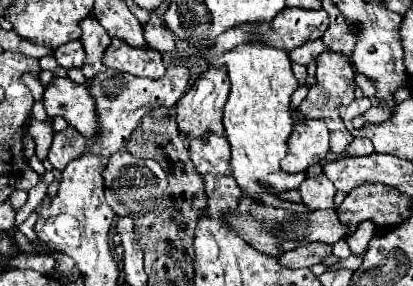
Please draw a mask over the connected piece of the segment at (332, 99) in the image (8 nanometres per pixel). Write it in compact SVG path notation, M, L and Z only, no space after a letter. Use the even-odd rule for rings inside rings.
M324 51L318 59L318 71L316 71L316 83L310 85L310 91L306 95L306 99L302 101L302 105L298 107L298 111L302 113L304 119L320 119L326 123L330 132L330 153L334 157L344 157L346 155L346 147L352 143L352 135L345 127L340 115L338 115L338 109L342 105L348 105L354 101L354 71L352 71L352 65L348 63L346 55L340 55L340 53L334 53L334 51Z

